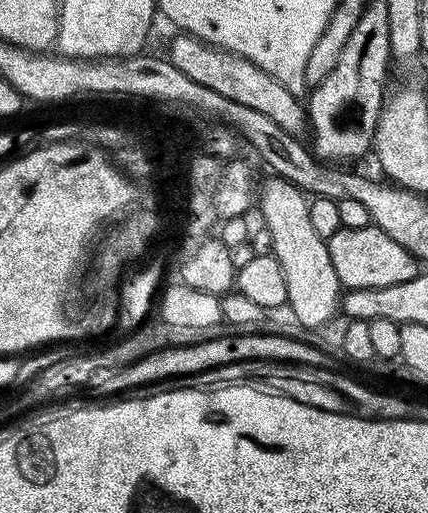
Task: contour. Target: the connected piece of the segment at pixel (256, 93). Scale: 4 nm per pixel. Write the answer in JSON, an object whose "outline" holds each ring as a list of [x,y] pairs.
{"outline":[[[186,33],[176,34],[176,39],[171,43],[169,58],[171,64],[185,77],[197,81],[207,89],[213,89],[222,97],[227,97],[239,105],[245,105],[249,109],[257,109],[257,113],[265,113],[269,121],[277,121],[285,133],[296,137],[302,136],[308,130],[308,114],[304,104],[299,104],[299,99],[290,90],[288,84],[277,81],[265,73],[257,65],[253,65],[245,57],[234,55],[232,51],[222,51],[219,47],[212,47],[209,43],[202,43],[197,37]]]}

